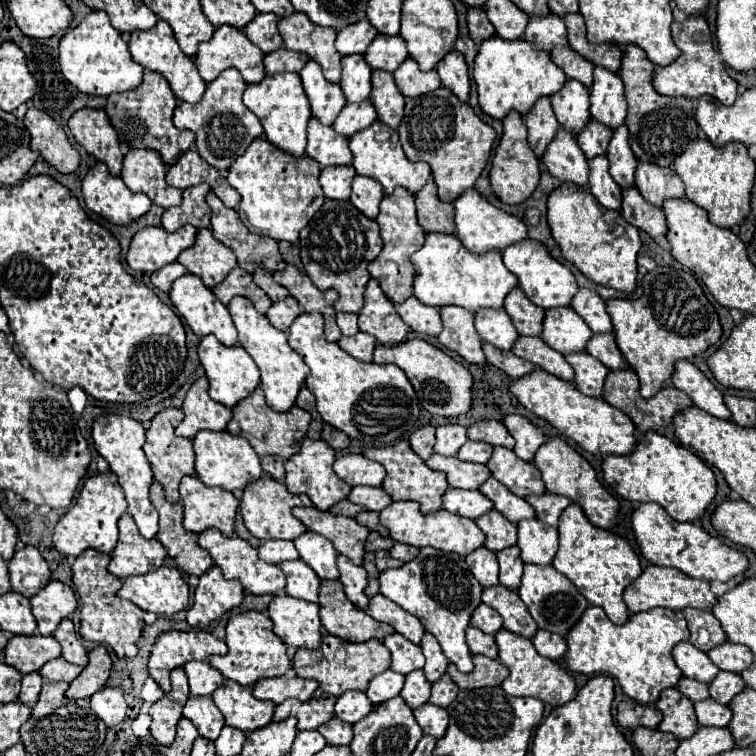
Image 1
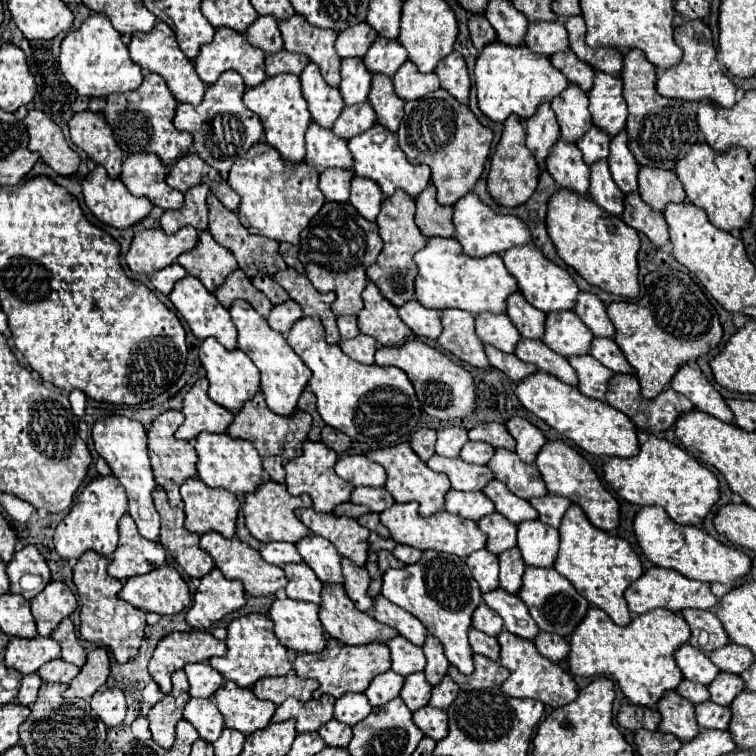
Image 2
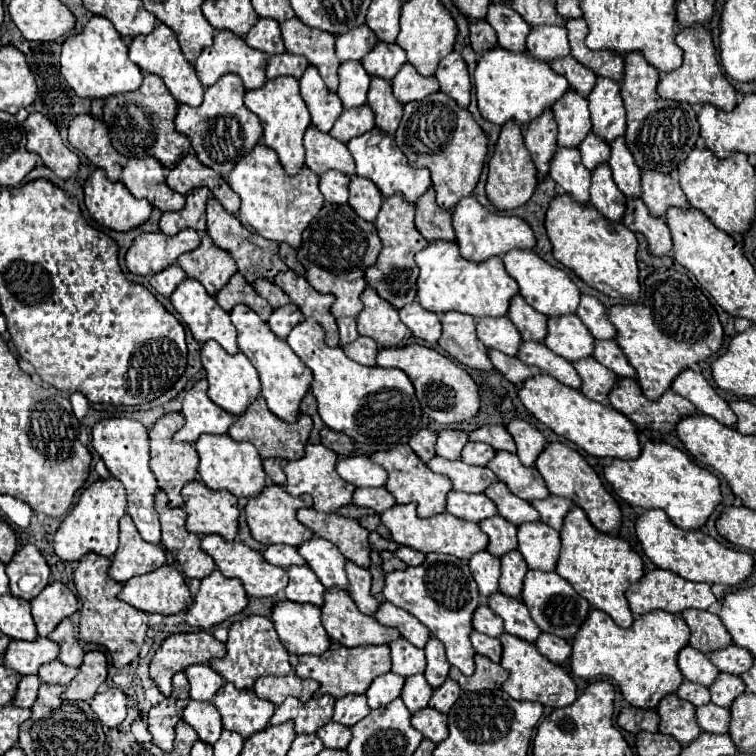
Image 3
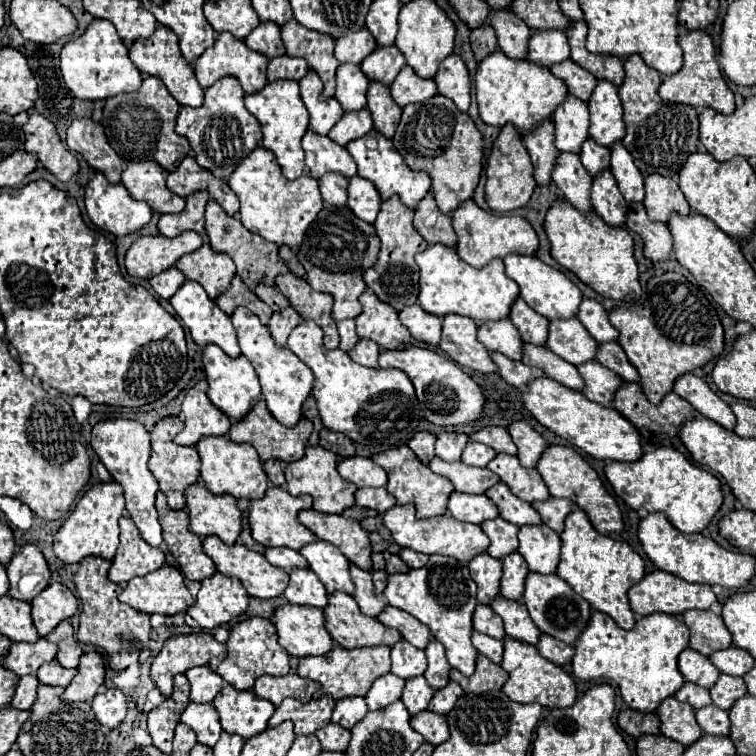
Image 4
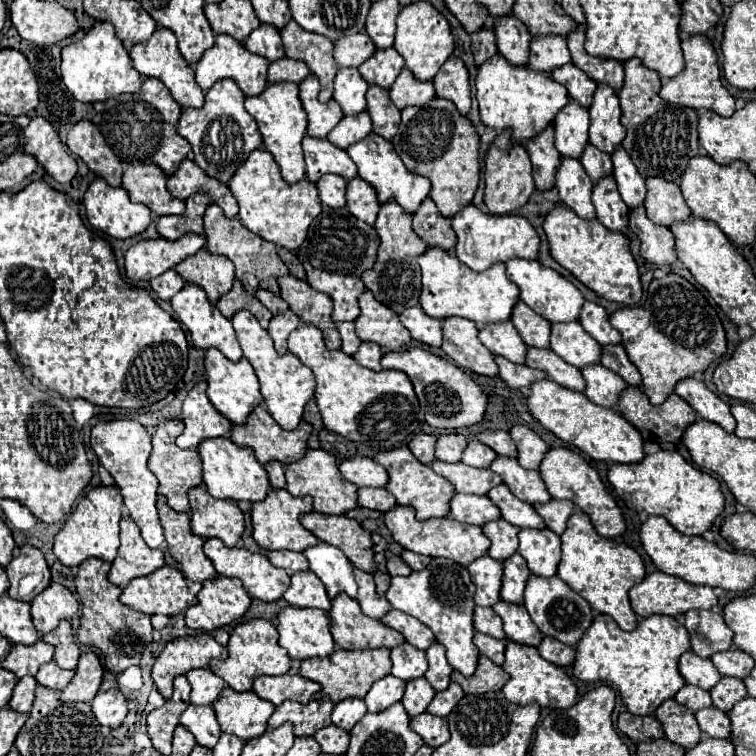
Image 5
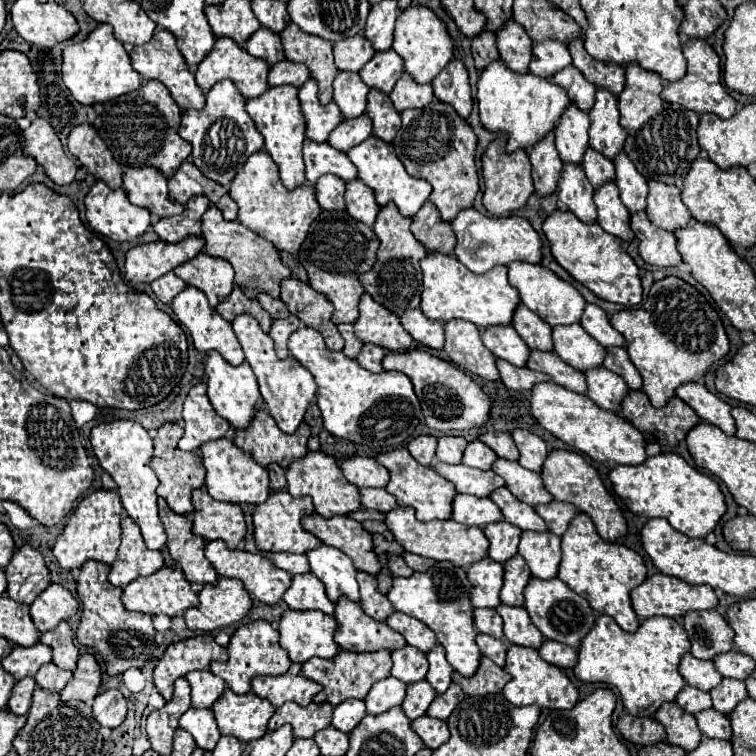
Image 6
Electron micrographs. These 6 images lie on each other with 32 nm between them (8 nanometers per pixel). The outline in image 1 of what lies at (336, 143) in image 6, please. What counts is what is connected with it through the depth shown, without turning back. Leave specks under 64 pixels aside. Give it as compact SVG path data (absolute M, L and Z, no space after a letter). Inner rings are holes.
M362 100L360 104L346 104L332 124L338 134L352 136L358 130L368 128L376 120L376 108L372 108L370 100Z

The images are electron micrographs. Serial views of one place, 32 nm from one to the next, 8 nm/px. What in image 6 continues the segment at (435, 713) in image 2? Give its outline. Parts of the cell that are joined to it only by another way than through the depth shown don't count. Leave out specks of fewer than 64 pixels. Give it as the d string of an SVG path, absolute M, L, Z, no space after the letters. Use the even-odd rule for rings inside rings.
M428 714L420 716L420 720L414 720L412 722L412 730L416 730L418 736L422 738L424 746L428 746L432 750L442 746L450 738L448 724L444 720L436 720L436 718L428 716Z

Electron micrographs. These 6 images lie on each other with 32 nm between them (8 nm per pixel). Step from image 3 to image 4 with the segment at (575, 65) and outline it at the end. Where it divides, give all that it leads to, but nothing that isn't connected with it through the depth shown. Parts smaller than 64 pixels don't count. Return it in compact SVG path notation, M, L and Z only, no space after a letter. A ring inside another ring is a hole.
M570 58L564 60L564 64L554 64L550 68L550 72L554 76L562 78L568 84L568 92L570 94L574 94L574 96L578 96L578 98L582 98L586 102L588 102L596 82L598 82L590 72L584 72L584 68L576 66L574 60L570 60Z

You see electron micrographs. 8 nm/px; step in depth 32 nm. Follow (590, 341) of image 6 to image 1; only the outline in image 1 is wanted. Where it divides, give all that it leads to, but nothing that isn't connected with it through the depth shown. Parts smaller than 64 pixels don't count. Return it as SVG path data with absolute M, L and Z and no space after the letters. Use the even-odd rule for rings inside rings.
M570 306L546 310L542 340L554 350L562 354L586 350L590 336L592 330L588 328L588 324L584 324L584 320L580 320L580 316L576 316Z

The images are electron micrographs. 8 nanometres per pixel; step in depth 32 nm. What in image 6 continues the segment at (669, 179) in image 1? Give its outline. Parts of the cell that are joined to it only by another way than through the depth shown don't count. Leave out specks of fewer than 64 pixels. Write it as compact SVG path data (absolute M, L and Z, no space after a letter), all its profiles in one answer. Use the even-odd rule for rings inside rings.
M648 180L648 188L650 192L646 214L652 224L668 232L674 232L676 228L682 228L692 220L686 204L682 202L678 186L664 184L660 180Z

